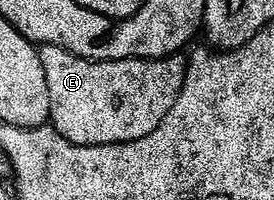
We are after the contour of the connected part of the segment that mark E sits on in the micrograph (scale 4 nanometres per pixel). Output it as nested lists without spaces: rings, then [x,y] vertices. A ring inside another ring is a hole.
[[[41,46],[39,52],[50,96],[50,125],[67,142],[73,142],[76,146],[121,146],[124,142],[137,142],[150,136],[150,132],[154,132],[154,128],[166,120],[170,108],[174,108],[188,71],[187,61],[180,56],[155,60],[131,58],[117,62],[91,62],[57,46]]]

